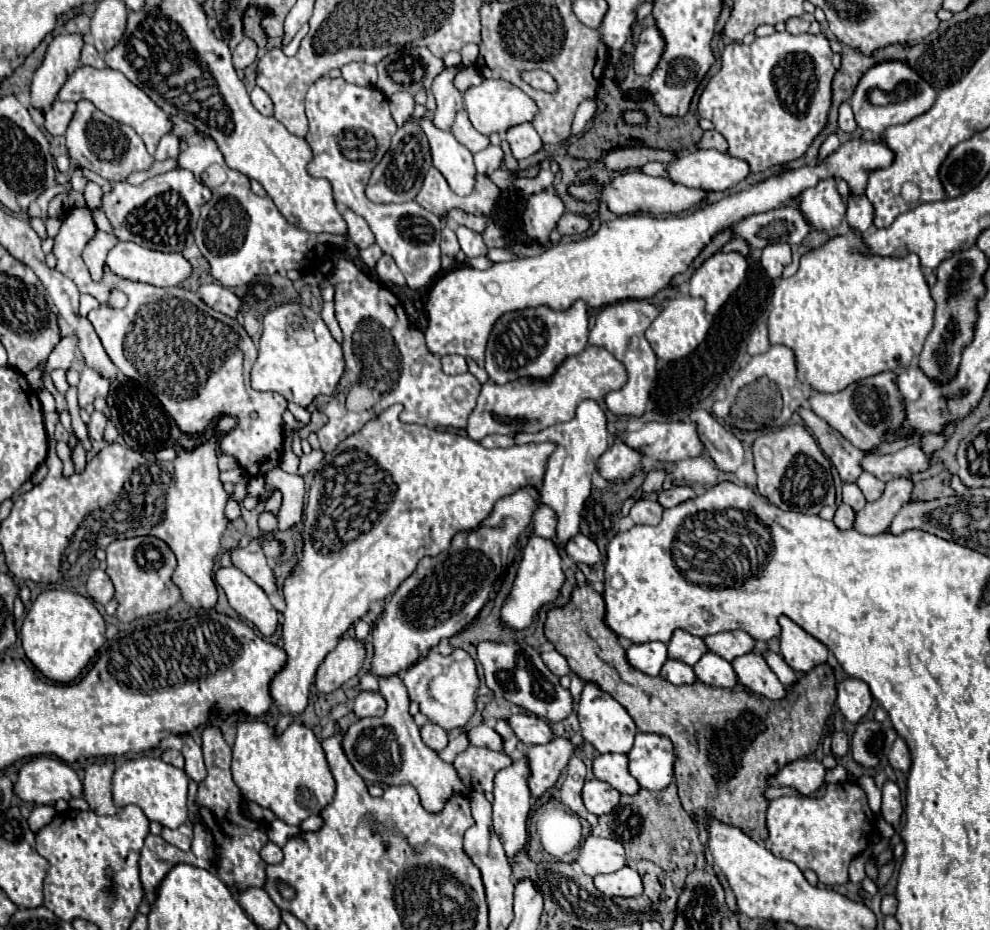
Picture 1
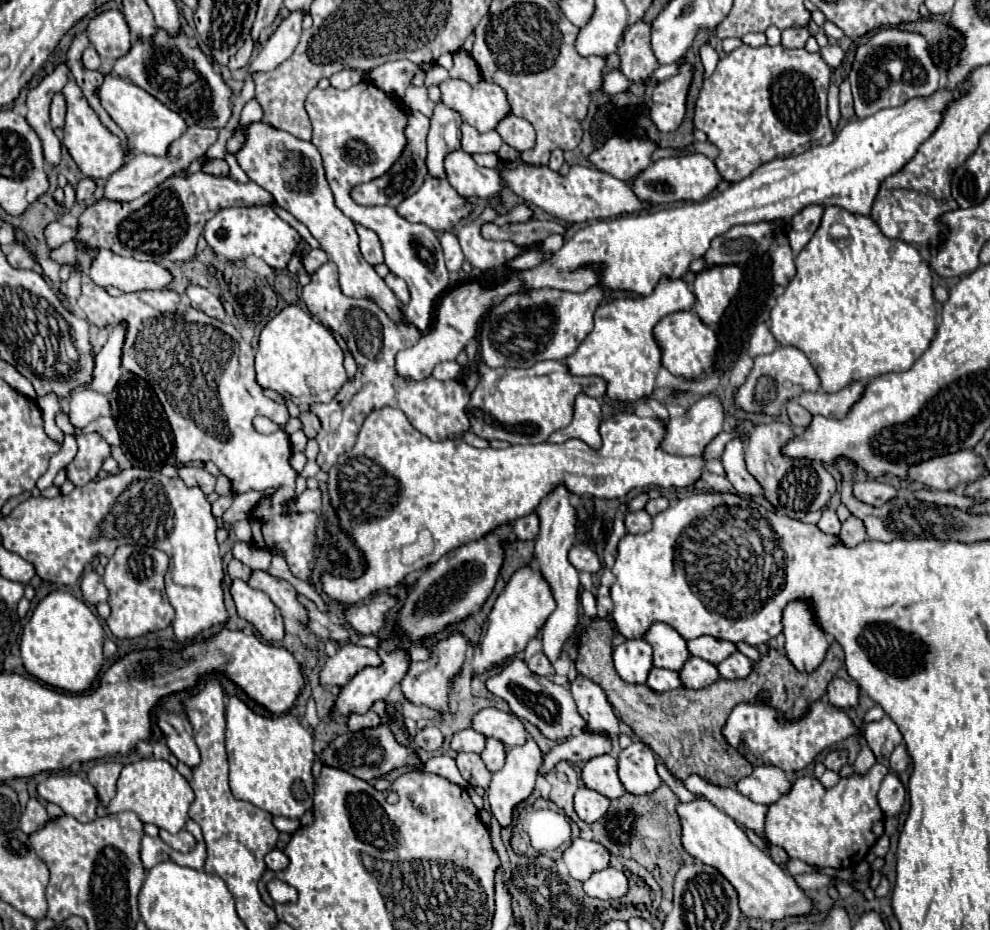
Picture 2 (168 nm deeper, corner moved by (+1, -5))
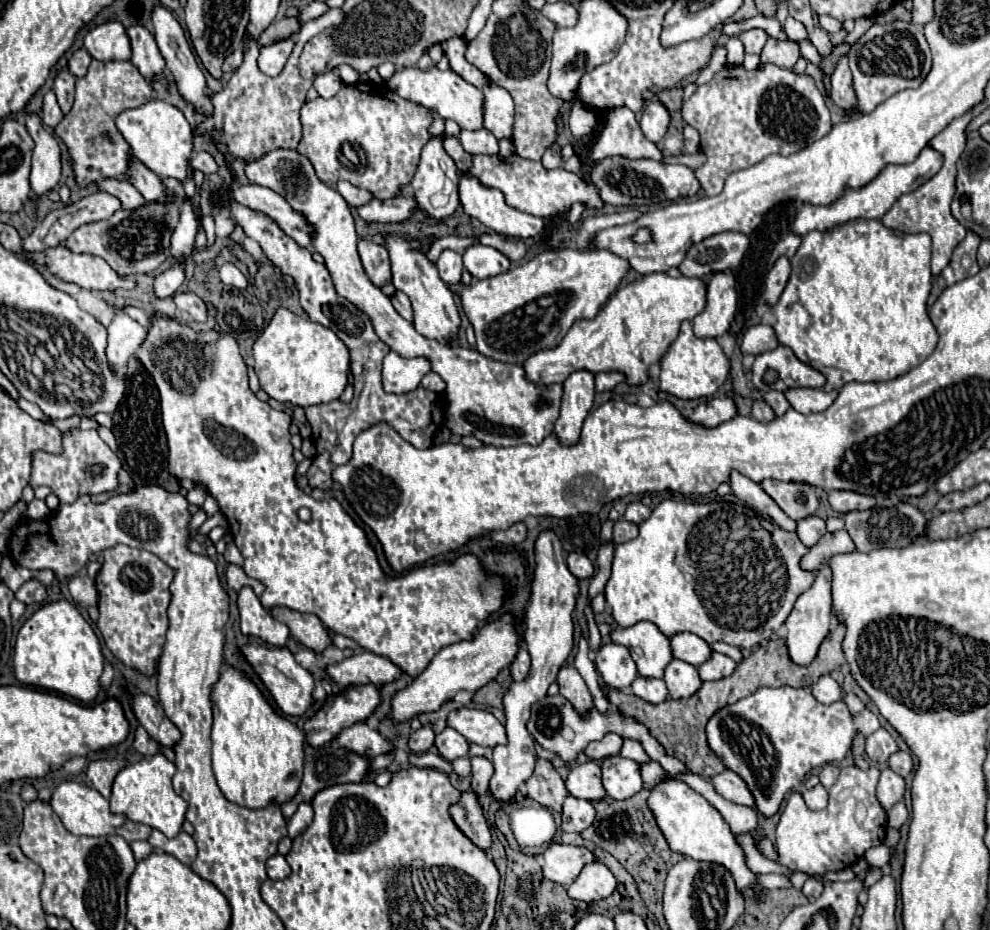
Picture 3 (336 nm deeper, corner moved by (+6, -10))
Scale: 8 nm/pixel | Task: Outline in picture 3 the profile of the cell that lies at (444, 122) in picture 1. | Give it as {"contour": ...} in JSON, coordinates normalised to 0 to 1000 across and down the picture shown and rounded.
{"contour":[[[439,147],[435,149],[425,165],[425,173],[423,173],[423,182],[415,195],[415,203],[417,203],[417,212],[421,216],[421,225],[427,227],[431,233],[447,238],[452,233],[456,233],[460,229],[460,225],[464,223],[464,188],[462,188],[462,180],[458,175],[458,171],[449,165],[445,149]]]}

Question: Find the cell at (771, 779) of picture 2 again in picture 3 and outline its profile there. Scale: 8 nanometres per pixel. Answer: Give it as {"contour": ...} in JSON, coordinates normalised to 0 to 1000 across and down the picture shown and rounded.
{"contour":[[[730,827],[728,831],[720,833],[718,838],[720,848],[730,855],[734,861],[740,861],[744,866],[755,866],[761,868],[759,863],[759,853],[755,851],[755,844],[751,842],[751,838],[746,838],[746,833],[742,833],[738,827]]]}

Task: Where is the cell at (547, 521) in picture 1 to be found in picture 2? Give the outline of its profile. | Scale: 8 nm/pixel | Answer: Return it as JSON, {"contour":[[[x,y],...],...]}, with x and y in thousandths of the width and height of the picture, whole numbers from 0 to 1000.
{"contour":[[[541,551],[533,553],[533,555],[527,555],[519,561],[517,566],[517,572],[521,574],[523,581],[539,581],[545,572],[545,557]]]}

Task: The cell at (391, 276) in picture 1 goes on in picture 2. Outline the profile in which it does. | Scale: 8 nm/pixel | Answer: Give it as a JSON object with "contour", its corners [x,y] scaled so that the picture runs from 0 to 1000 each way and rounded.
{"contour":[[[392,295],[390,299],[388,299],[388,303],[390,303],[390,308],[404,320],[404,325],[406,327],[412,327],[412,323],[414,323],[414,316],[412,316],[412,308],[410,308],[410,303],[406,301],[406,299],[402,299],[400,295]]]}

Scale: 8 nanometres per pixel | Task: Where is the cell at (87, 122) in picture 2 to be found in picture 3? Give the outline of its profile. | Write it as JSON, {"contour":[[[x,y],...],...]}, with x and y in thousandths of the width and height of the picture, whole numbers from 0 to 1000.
{"contour":[[[62,74],[58,78],[54,100],[58,102],[62,119],[68,122],[72,117],[72,113],[74,113],[74,102],[76,102],[76,83],[68,74]]]}

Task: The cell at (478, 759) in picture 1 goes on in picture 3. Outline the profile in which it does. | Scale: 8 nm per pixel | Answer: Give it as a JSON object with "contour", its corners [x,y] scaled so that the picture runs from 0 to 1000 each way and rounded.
{"contour":[[[464,814],[464,816],[456,818],[456,823],[458,823],[458,829],[460,829],[464,835],[476,833],[476,818],[474,818],[474,814]]]}

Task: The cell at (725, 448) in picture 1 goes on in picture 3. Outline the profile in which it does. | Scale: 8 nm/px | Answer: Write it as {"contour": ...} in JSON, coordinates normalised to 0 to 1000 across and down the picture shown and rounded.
{"contour":[[[740,506],[738,509],[738,526],[740,526],[742,534],[753,539],[765,552],[777,554],[789,569],[793,569],[793,571],[801,571],[803,569],[803,560],[799,556],[795,556],[787,547],[787,543],[769,526],[767,519],[761,519],[759,515],[755,515],[755,513],[746,511],[744,506]]]}

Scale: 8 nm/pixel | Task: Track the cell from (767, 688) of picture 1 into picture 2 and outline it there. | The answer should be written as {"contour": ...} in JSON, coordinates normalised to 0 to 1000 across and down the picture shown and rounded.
{"contour":[[[743,701],[743,703],[735,705],[733,710],[729,710],[729,712],[725,714],[725,720],[727,720],[727,727],[733,729],[733,731],[756,729],[756,725],[760,723],[760,712],[758,712],[752,703]]]}

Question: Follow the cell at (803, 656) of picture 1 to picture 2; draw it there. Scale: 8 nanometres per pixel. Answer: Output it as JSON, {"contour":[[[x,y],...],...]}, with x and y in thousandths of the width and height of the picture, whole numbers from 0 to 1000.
{"contour":[[[798,647],[790,660],[794,684],[794,705],[808,723],[820,723],[832,710],[836,699],[834,682],[824,673],[814,647]]]}

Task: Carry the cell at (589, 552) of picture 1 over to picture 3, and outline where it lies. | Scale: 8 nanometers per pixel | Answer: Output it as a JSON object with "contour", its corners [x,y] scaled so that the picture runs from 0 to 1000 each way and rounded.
{"contour":[[[575,595],[573,610],[583,623],[595,623],[599,618],[599,605],[587,595]]]}

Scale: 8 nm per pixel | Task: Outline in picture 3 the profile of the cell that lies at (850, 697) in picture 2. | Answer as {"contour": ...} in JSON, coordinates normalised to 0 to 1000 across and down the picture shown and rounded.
{"contour":[[[829,726],[827,732],[819,737],[819,745],[829,756],[843,756],[852,752],[852,743],[839,726]]]}

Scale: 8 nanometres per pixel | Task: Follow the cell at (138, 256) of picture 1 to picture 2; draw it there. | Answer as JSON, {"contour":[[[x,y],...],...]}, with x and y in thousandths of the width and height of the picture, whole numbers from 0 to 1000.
{"contour":[[[101,269],[89,295],[99,308],[117,308],[123,314],[164,312],[176,301],[176,297],[160,282],[125,277],[113,269]]]}

